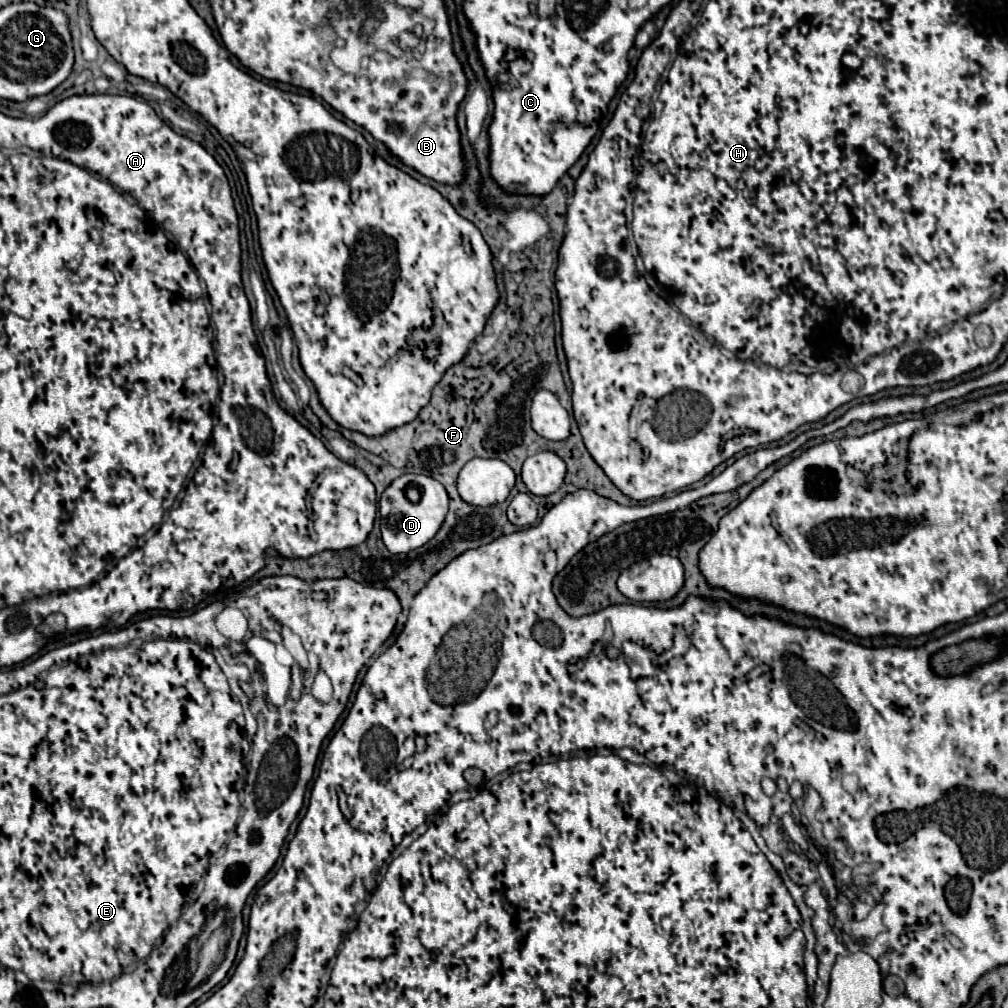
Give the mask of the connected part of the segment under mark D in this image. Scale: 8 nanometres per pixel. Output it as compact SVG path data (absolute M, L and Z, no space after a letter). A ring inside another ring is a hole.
M404 474L404 476L396 478L380 496L382 542L392 554L412 552L434 538L434 534L440 530L446 514L448 514L448 492L438 480L434 480L430 476L422 476L422 474ZM410 484L414 484L420 490L420 502L416 502L416 504L412 504L406 498L406 488Z

